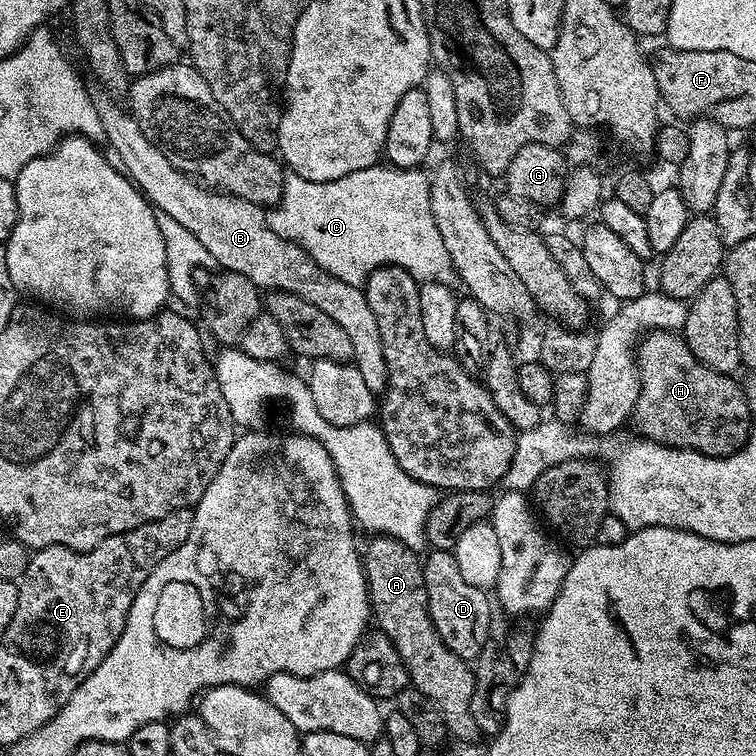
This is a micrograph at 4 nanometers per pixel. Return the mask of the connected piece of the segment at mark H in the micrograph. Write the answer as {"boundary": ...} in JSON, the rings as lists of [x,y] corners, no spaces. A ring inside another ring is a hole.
{"boundary":[[[649,331],[639,341],[634,355],[636,367],[640,370],[640,393],[630,424],[636,427],[637,437],[652,440],[656,444],[666,444],[670,448],[691,448],[703,456],[729,456],[748,443],[754,417],[746,406],[746,394],[741,381],[736,381],[735,375],[715,372],[705,364],[697,364],[683,335],[676,332]]]}

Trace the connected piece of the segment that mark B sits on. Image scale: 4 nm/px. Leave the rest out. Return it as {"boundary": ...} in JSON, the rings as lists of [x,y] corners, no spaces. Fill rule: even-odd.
{"boundary":[[[101,99],[96,106],[102,118],[103,139],[107,146],[119,151],[126,162],[128,179],[143,192],[149,204],[157,212],[170,214],[174,222],[186,226],[186,230],[190,230],[190,234],[194,234],[194,238],[206,246],[209,257],[220,263],[223,271],[242,274],[261,290],[294,294],[318,306],[322,314],[330,314],[330,318],[334,318],[334,322],[346,330],[352,347],[352,360],[366,386],[370,386],[374,394],[383,393],[388,383],[386,358],[382,354],[378,324],[374,322],[374,312],[366,302],[363,287],[342,282],[342,278],[334,278],[334,274],[326,274],[326,270],[322,270],[322,266],[318,266],[314,258],[306,254],[306,250],[274,234],[261,205],[197,182],[189,173],[173,164],[166,153],[158,150],[158,146],[154,146],[146,134],[142,134],[131,111],[124,109],[123,112],[118,105],[111,104],[116,102],[108,100]]]}

